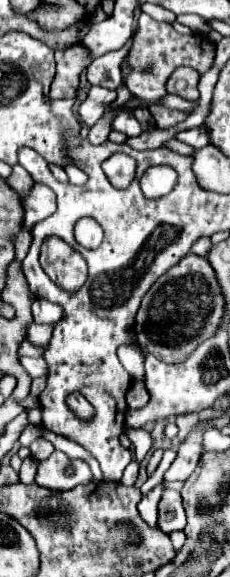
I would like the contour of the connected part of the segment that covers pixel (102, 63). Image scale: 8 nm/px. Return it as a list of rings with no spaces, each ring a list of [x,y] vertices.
[[[133,37],[127,41],[127,45],[123,45],[123,49],[119,51],[109,51],[105,53],[105,57],[97,57],[87,71],[87,81],[91,85],[99,85],[99,87],[107,87],[107,89],[119,89],[123,85],[123,75],[121,75],[121,63],[125,61],[129,47],[133,43]]]

